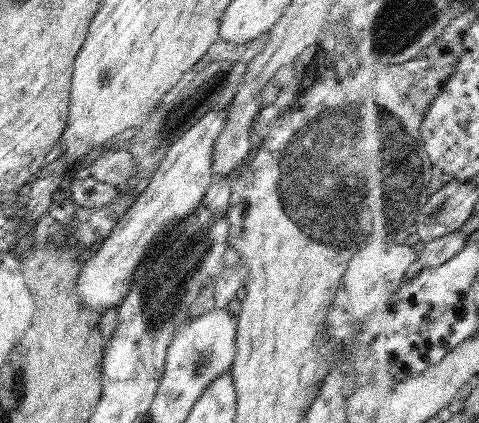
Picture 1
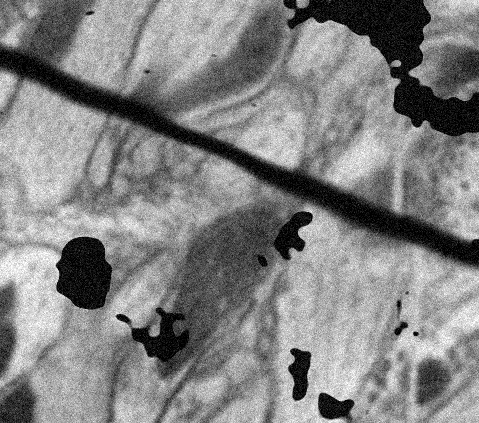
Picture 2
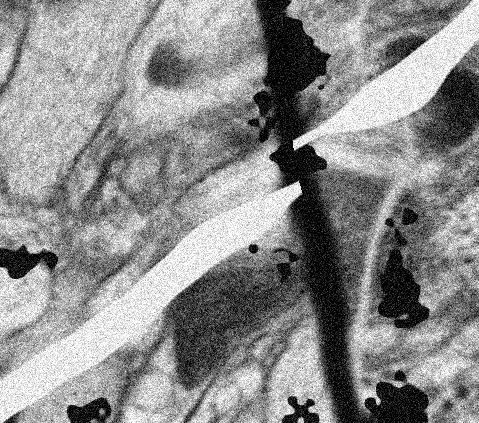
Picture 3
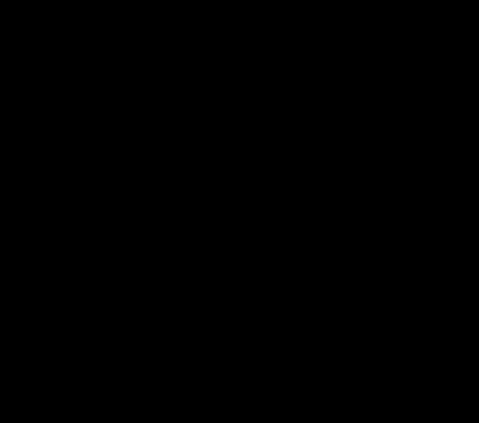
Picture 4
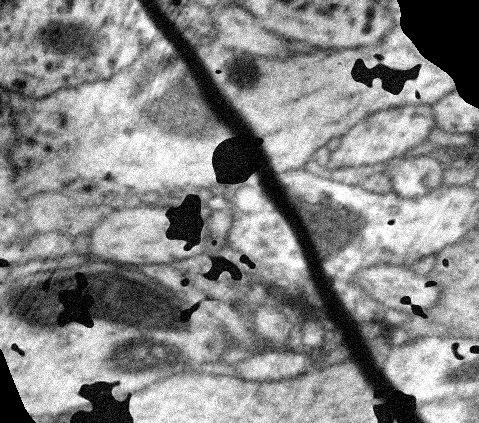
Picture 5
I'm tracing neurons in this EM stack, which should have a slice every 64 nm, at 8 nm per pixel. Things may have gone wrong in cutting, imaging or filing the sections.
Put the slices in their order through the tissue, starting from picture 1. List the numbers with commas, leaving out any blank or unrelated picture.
1, 3, 2, 5

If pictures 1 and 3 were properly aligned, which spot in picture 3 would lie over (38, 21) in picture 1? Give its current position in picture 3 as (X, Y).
(93, 1)

